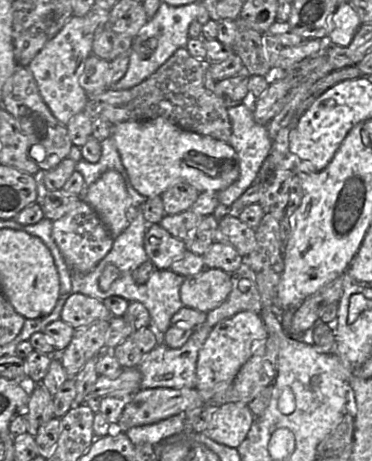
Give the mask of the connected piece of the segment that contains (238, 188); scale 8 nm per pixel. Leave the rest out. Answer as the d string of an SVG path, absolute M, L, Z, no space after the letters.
M250 102L228 108L228 115L232 125L232 135L228 144L235 150L239 159L239 176L228 188L218 193L219 204L213 215L220 219L229 214L231 205L253 184L257 179L258 172L271 152L272 140L268 134L267 126L258 124L253 116Z

